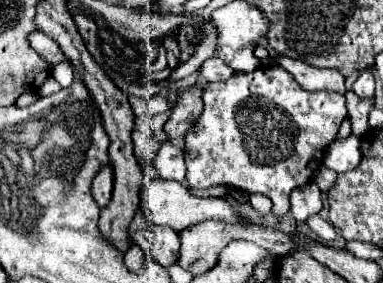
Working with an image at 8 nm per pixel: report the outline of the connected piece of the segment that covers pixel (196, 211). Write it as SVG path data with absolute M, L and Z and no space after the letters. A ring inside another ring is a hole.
M156 178L156 180L152 180L144 186L142 196L140 196L140 209L148 222L170 226L176 232L182 232L188 226L196 226L196 222L206 222L206 220L220 220L220 222L226 222L226 224L242 224L242 226L252 224L244 216L234 212L230 202L226 202L222 198L216 198L216 196L198 198L198 196L190 194L190 190L184 182L162 180L162 178Z

